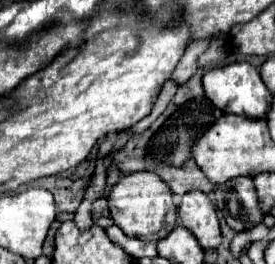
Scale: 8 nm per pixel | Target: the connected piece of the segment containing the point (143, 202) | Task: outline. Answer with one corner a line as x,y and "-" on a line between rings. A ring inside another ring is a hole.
151,171
123,175
119,183
111,189
109,211
117,227
129,237
139,237
145,241
159,241
167,237
177,225
177,207
173,205
173,193
169,185

